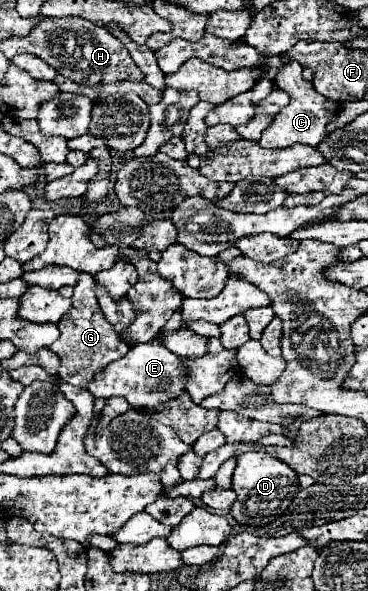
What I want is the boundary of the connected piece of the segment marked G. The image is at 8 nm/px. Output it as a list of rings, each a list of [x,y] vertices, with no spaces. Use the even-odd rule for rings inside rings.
[[[79,273],[79,283],[73,293],[73,309],[57,323],[61,337],[51,345],[51,349],[59,355],[59,377],[75,387],[87,387],[93,381],[93,375],[107,367],[111,361],[121,359],[129,345],[117,335],[113,325],[105,319],[99,301],[95,297],[95,281],[91,275]]]

